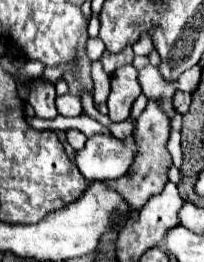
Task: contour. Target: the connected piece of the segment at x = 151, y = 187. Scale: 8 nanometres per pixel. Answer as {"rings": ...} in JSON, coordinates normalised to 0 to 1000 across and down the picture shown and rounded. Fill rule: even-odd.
{"rings":[[[784,382],[725,389],[716,420],[667,458],[667,519],[676,519],[676,603],[657,611],[657,634],[637,634],[637,649],[598,679],[578,679],[559,695],[510,695],[529,718],[578,733],[647,802],[686,802],[725,771],[735,748],[794,733],[794,710],[824,687],[824,672],[814,672],[824,641],[843,634],[843,595],[814,565],[824,527],[833,527],[833,450],[794,420]]]}

